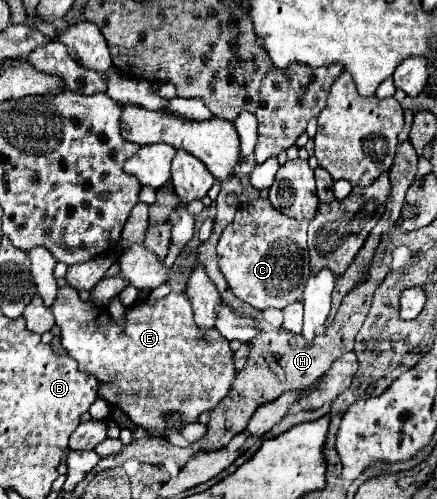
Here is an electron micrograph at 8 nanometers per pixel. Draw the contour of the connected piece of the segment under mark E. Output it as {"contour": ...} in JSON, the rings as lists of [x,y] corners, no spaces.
{"contour":[[[63,286],[57,290],[57,298],[51,306],[55,324],[61,330],[61,344],[69,352],[71,358],[79,362],[81,372],[93,374],[101,384],[99,396],[113,406],[119,406],[137,426],[145,428],[149,434],[167,436],[165,434],[165,412],[179,412],[183,422],[197,422],[199,414],[217,406],[229,392],[231,382],[237,374],[233,364],[233,352],[229,352],[229,342],[215,330],[199,330],[193,320],[193,310],[185,294],[169,294],[157,302],[137,302],[127,308],[119,302],[119,296],[109,304],[109,312],[97,308],[95,304],[83,302],[71,286]]]}

